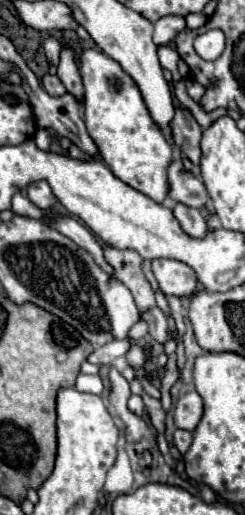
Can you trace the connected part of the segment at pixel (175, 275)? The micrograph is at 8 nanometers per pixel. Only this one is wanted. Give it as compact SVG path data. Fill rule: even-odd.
M153 259L151 269L159 283L159 289L165 295L175 295L181 299L181 297L191 297L197 291L195 271L181 261Z

